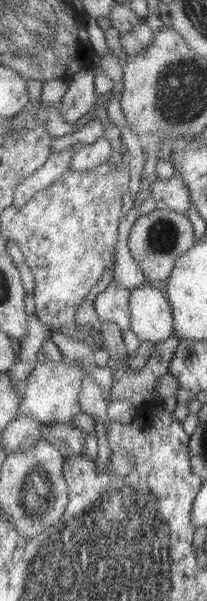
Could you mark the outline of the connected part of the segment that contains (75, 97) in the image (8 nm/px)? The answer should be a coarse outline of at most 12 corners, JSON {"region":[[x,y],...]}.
{"region":[[86,67],[68,79],[60,102],[70,124],[90,113],[98,94]]}

